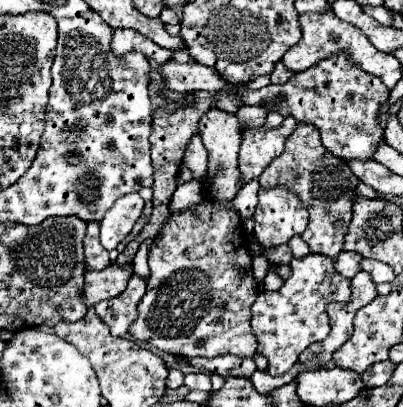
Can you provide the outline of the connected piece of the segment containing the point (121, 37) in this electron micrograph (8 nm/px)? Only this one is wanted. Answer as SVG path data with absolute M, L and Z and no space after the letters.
M116 28L112 32L110 48L118 58L122 58L128 52L142 52L148 60L156 60L158 64L164 64L172 58L172 52L168 52L166 48L160 48L158 44L150 42L148 38L140 36L136 30L130 30L130 28Z

